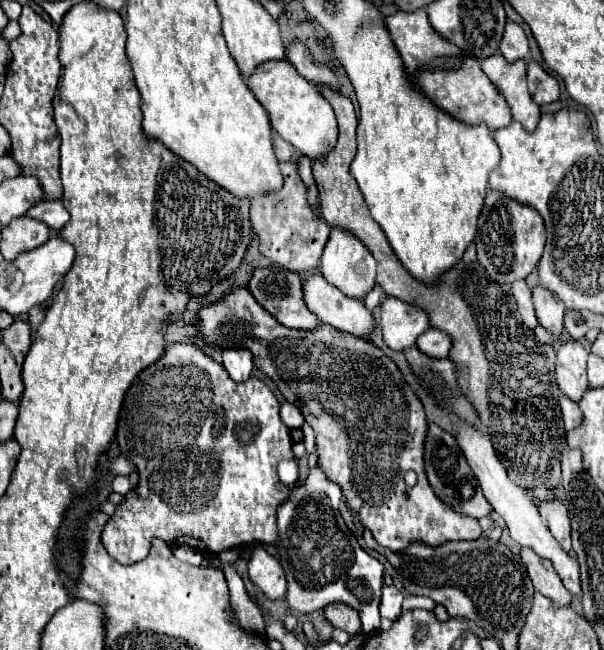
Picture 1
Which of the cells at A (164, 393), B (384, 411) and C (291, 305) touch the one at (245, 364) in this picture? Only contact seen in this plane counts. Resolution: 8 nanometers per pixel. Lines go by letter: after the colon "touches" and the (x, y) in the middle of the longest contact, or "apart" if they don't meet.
A: touches (231, 377)
B: touches (243, 348)
C: apart

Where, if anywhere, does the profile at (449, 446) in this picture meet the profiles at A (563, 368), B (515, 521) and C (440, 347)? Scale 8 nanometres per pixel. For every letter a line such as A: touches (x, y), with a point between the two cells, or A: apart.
A: apart
B: touches (474, 473)
C: apart

